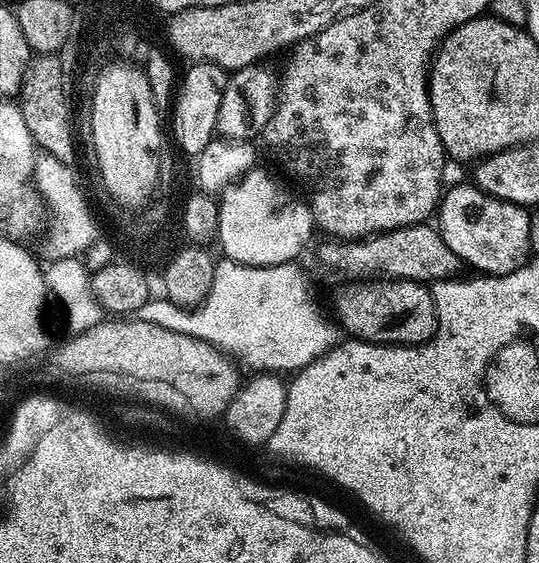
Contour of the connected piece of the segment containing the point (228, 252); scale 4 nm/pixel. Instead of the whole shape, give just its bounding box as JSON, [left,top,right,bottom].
[218,169,314,266]

